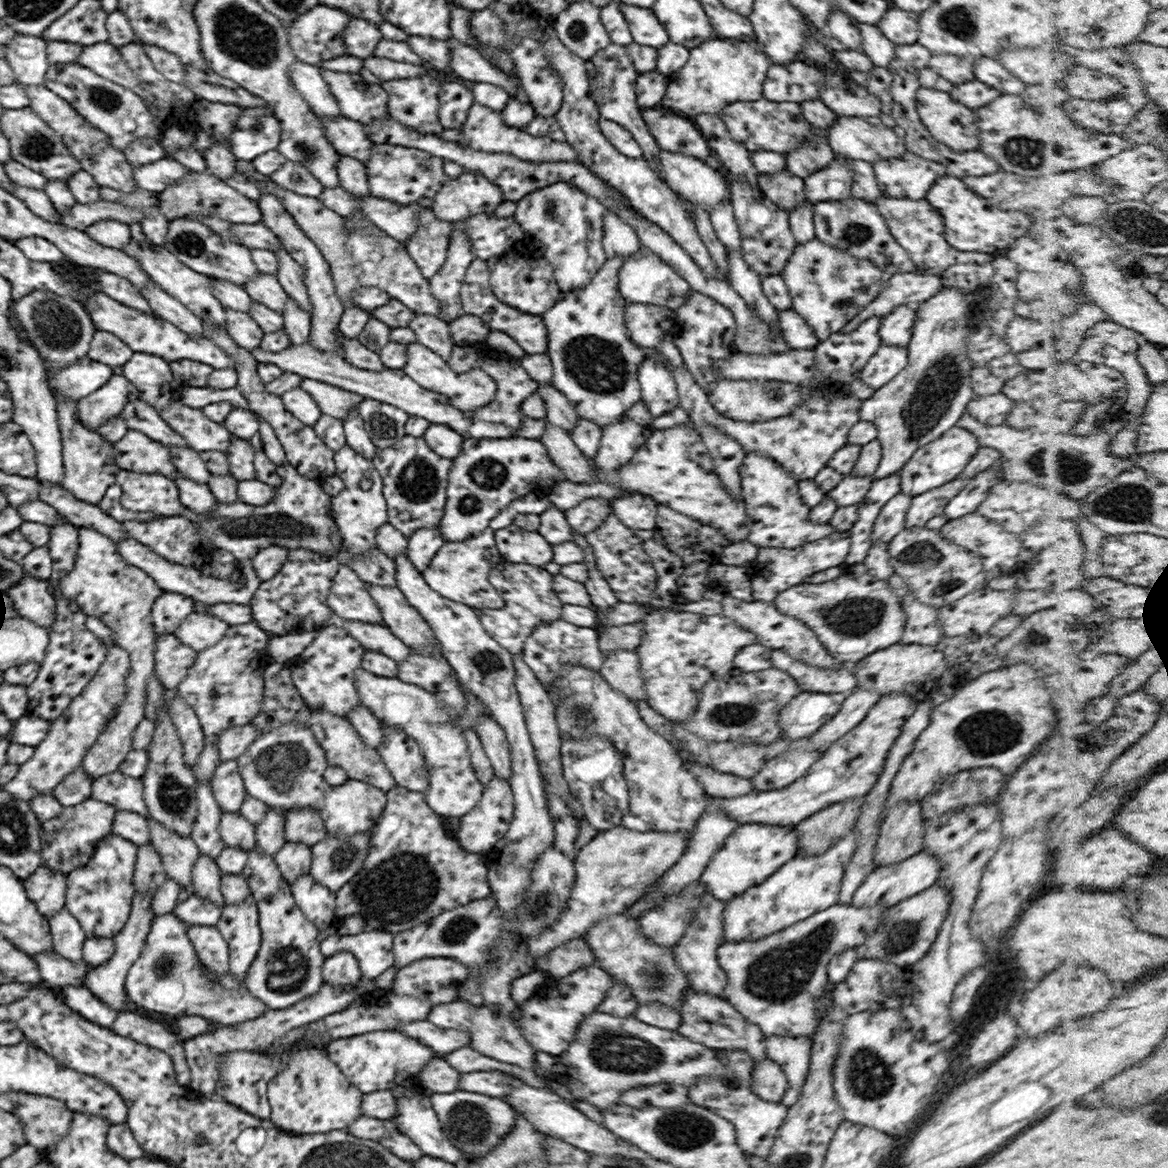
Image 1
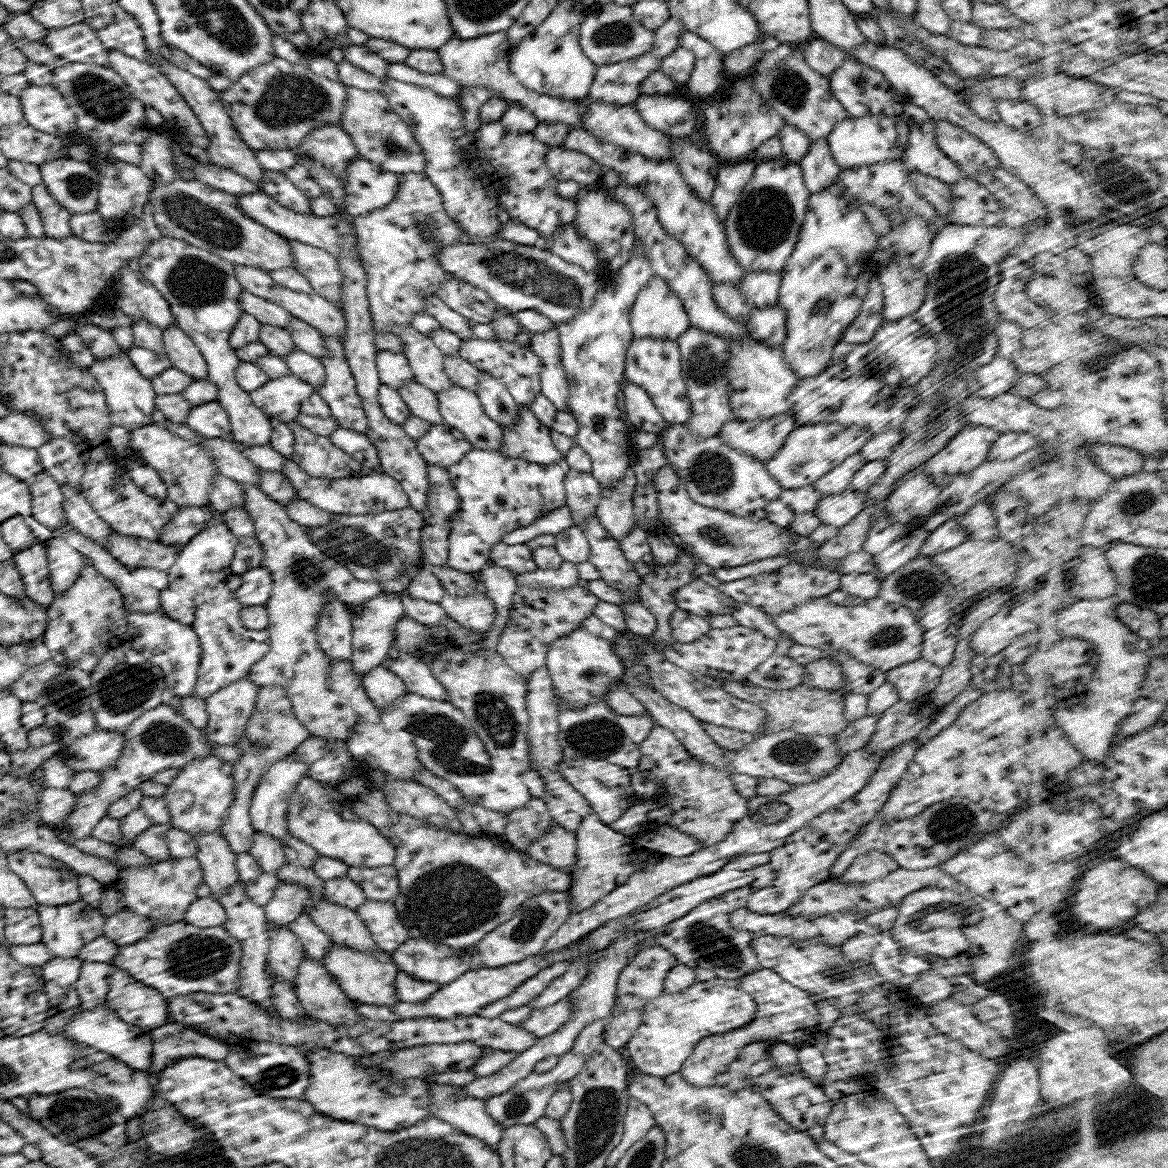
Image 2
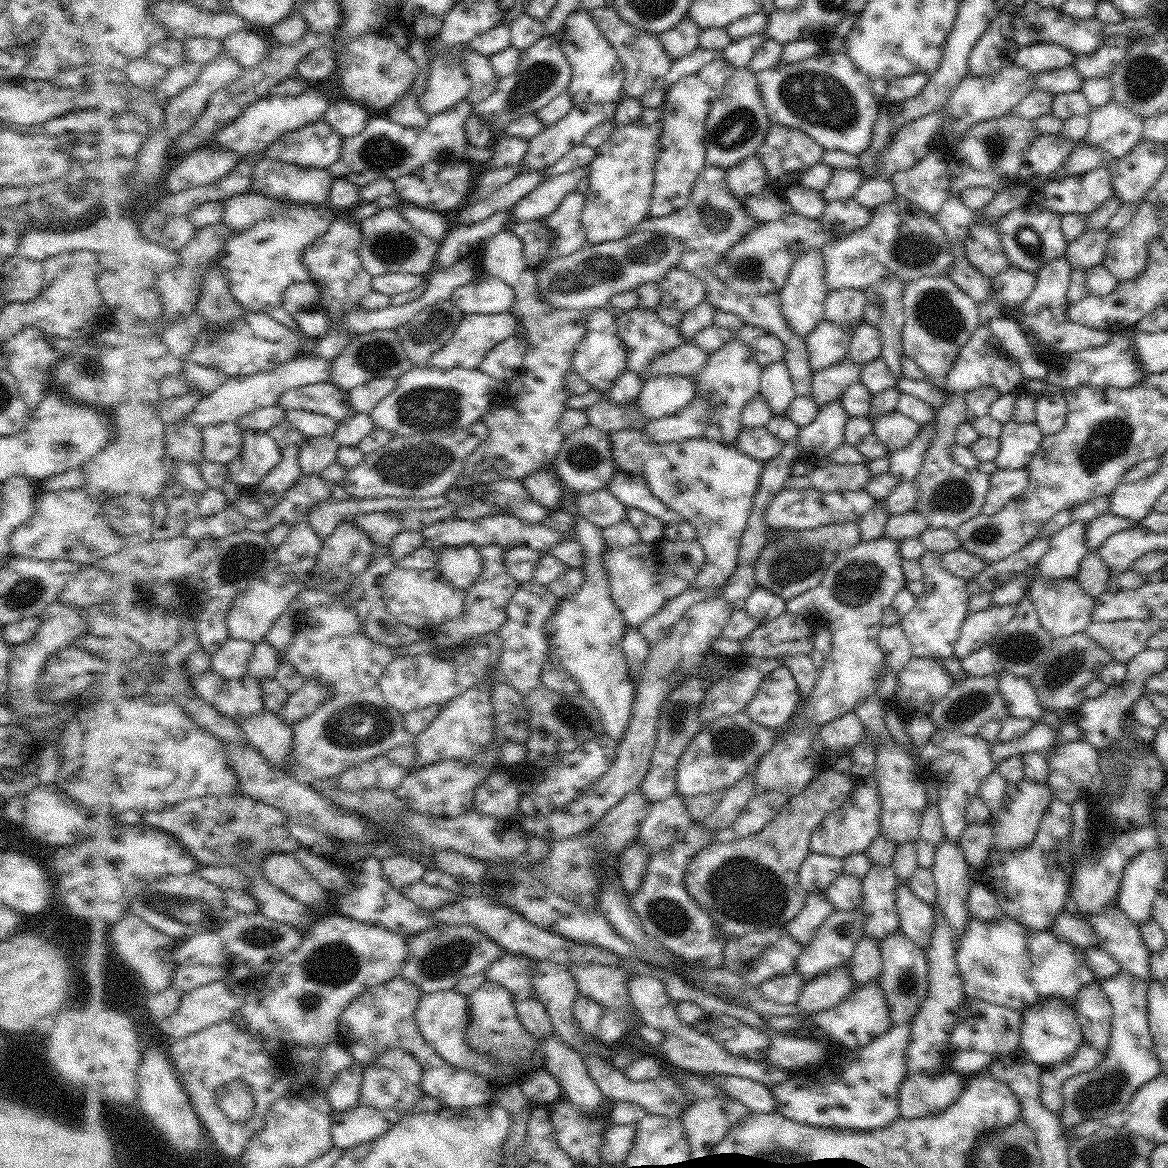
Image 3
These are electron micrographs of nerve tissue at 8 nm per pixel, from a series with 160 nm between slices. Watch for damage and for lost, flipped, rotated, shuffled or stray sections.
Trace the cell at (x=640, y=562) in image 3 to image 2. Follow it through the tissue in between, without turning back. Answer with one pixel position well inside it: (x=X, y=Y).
(x=560, y=579)

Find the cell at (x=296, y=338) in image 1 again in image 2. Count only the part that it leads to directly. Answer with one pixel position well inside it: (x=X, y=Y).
(x=307, y=367)

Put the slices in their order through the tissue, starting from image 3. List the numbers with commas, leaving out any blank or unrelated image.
3, 2, 1

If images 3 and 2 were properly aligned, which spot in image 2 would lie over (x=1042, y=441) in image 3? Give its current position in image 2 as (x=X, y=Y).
(x=97, y=394)

